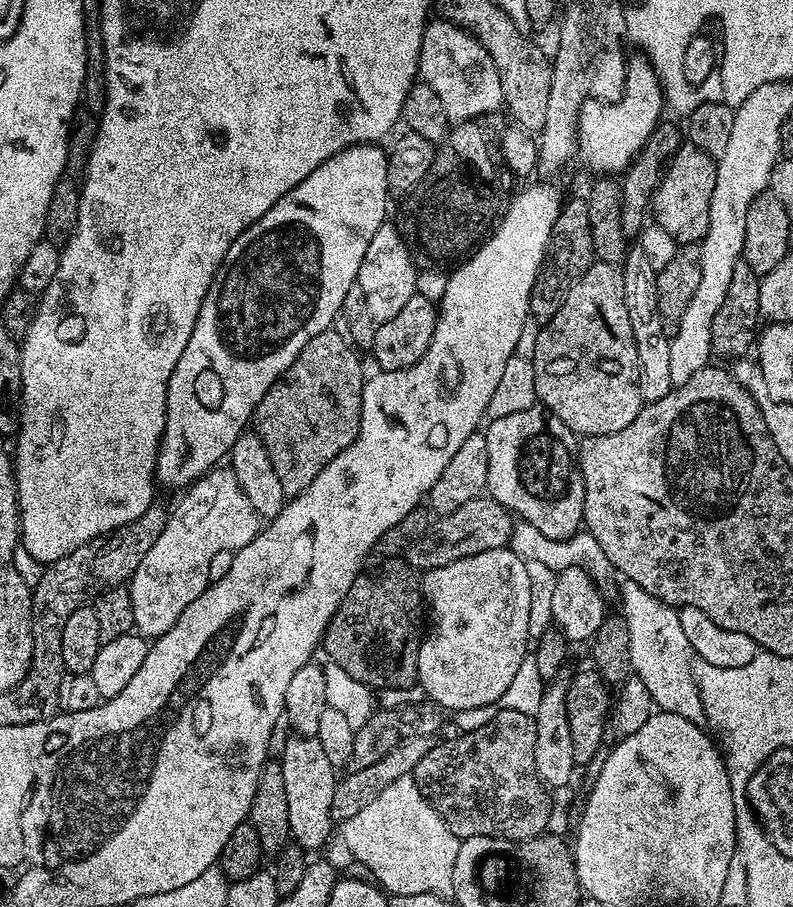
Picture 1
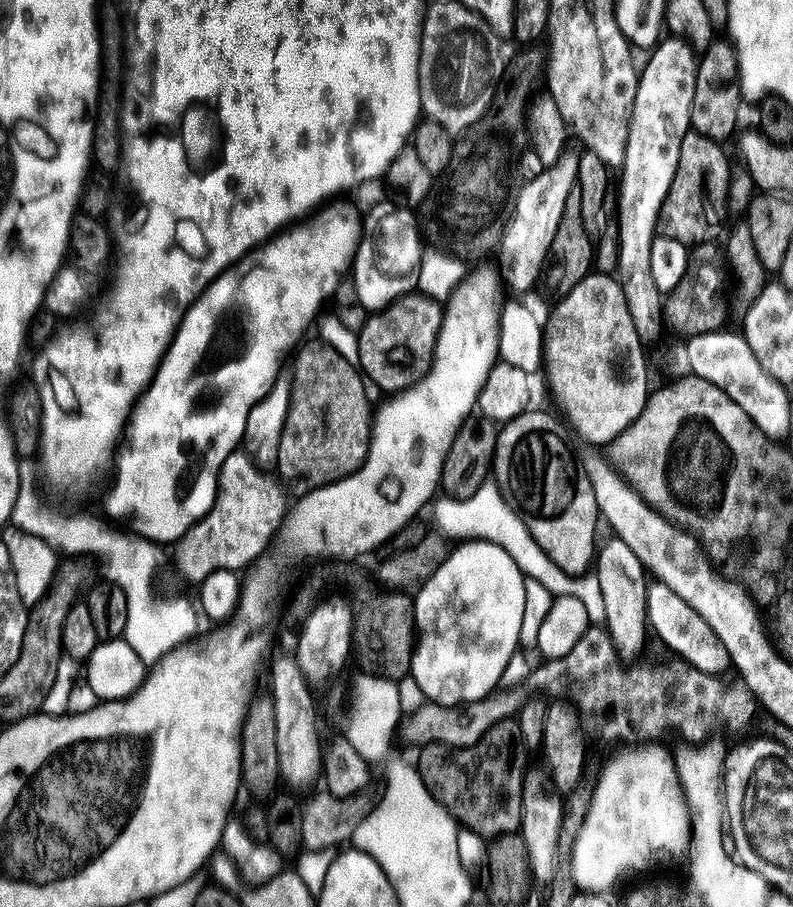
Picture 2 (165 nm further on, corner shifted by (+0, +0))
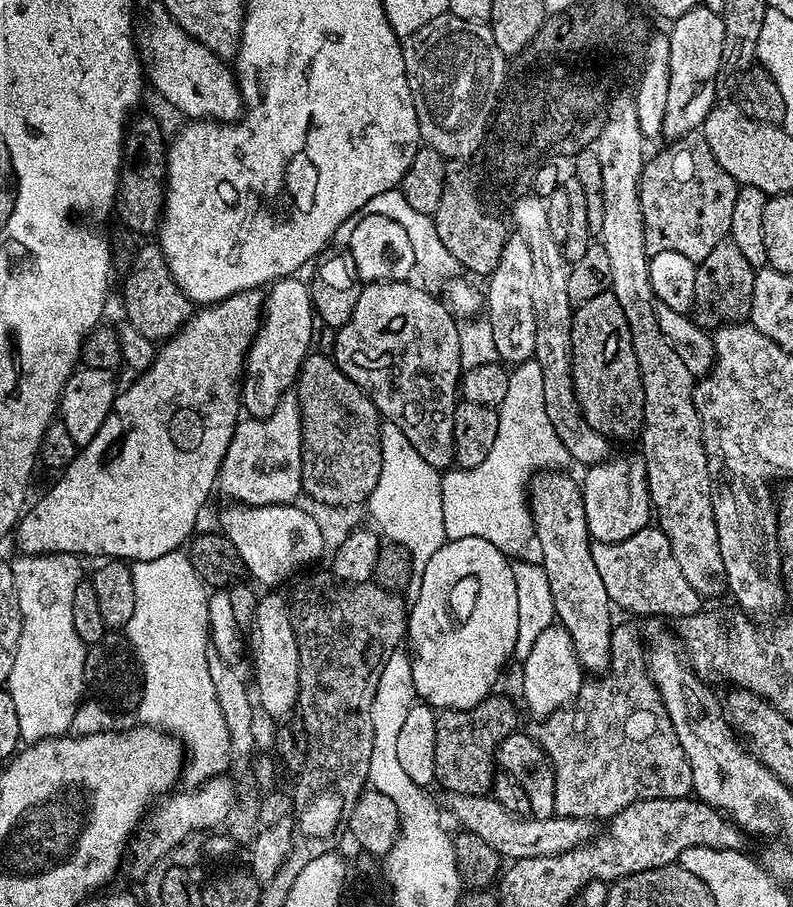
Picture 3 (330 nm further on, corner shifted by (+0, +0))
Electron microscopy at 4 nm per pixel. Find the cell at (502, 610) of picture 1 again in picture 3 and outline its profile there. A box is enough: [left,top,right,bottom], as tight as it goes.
[406,538,518,710]

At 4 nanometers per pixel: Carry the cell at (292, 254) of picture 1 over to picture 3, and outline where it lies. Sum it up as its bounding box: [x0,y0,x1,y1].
[14,290,265,562]

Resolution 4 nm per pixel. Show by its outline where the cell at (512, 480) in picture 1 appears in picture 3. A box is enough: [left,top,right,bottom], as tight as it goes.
[527,470,614,674]

